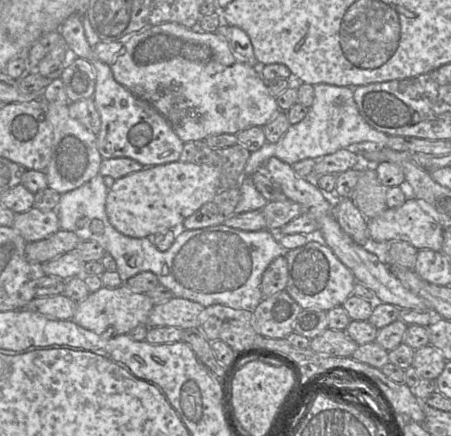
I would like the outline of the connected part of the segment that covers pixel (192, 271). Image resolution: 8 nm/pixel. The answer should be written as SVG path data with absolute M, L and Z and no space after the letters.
M97 175L81 187L61 194L57 213L61 229L72 231L82 240L98 242L106 253L111 254L117 263L116 271L125 283L141 272L154 273L159 284L167 287L174 297L187 299L208 307L214 304L228 306L233 309L253 312L262 300L261 280L270 263L281 255L285 249L281 246L276 232L268 229L260 231L242 231L225 224L195 230L179 229L171 247L160 251L152 238L132 238L119 232L109 221L106 212L106 199L109 189L103 176Z

